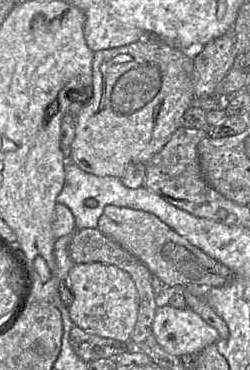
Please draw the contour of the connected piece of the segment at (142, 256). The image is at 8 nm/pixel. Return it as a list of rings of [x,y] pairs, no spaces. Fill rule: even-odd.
[[[108,205],[104,208],[98,221],[99,231],[118,243],[144,263],[153,276],[160,278],[167,286],[187,286],[190,284],[221,287],[233,279],[233,272],[224,264],[211,258],[187,239],[172,230],[152,213],[131,208]]]

